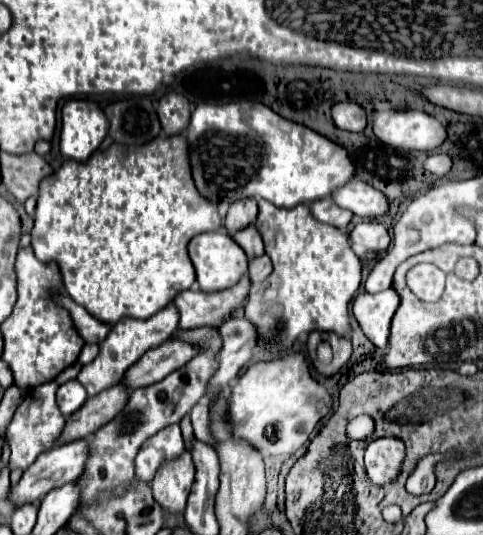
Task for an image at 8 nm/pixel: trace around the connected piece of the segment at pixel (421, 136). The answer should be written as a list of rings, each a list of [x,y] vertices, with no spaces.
[[[388,110],[374,116],[374,134],[402,150],[436,150],[446,140],[446,126],[422,110]]]

